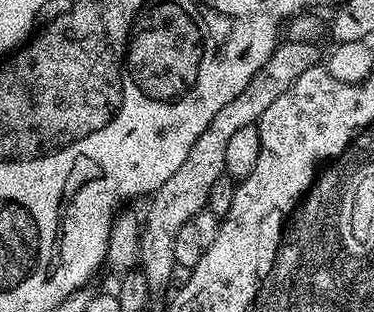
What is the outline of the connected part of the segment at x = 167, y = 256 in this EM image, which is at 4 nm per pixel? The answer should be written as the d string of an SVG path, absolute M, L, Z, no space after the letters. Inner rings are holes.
M284 39L276 44L273 54L269 54L269 62L249 78L249 86L233 98L233 102L225 102L221 110L201 130L201 138L193 142L193 150L189 150L189 155L185 157L185 162L181 162L181 167L169 178L150 197L151 205L147 208L147 216L142 217L141 223L143 232L139 235L139 263L138 267L145 274L149 284L149 290L153 294L159 294L159 291L167 284L167 279L171 276L171 271L176 271L177 265L173 258L173 238L177 238L177 230L181 226L192 223L198 212L204 211L207 207L209 190L213 190L213 182L221 178L227 171L227 143L238 134L242 128L258 125L261 114L305 74L305 70L316 67L321 60L320 49L313 44L305 42L293 42Z

